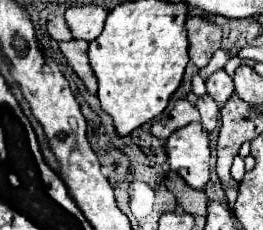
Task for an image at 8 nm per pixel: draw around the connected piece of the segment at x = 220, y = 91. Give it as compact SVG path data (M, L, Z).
M221 68L221 70L217 70L217 72L213 72L207 80L205 80L205 84L207 84L207 92L209 92L209 96L215 100L215 104L221 108L223 104L225 104L225 100L229 100L231 96L233 96L233 92L235 92L235 88L233 88L233 80L231 80L231 76Z

